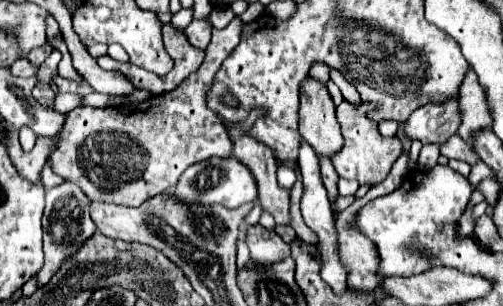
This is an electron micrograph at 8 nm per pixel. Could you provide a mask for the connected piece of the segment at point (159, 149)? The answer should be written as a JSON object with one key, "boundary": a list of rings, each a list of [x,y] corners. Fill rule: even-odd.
{"boundary":[[[238,17],[224,29],[212,29],[212,41],[204,51],[206,57],[200,69],[190,73],[174,91],[150,97],[142,103],[126,101],[108,109],[78,107],[70,111],[58,147],[50,153],[54,173],[82,187],[90,201],[132,207],[176,187],[186,167],[210,157],[228,157],[232,153],[228,129],[206,107],[204,95],[222,61],[238,45],[238,39]]]}

